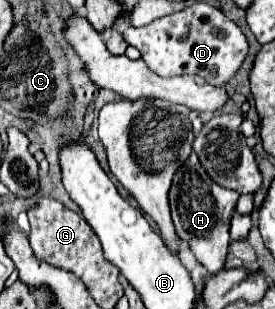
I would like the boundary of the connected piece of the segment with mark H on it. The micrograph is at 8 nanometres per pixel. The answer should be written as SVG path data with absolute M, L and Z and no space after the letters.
M193 152L189 160L177 168L173 176L173 184L169 190L169 204L171 204L171 216L177 230L177 236L185 242L189 242L191 252L195 258L209 270L209 274L217 274L227 258L231 236L229 236L229 224L237 206L239 194L227 188L221 188L215 184L209 174L203 170L197 154Z

